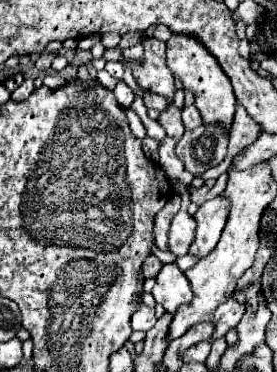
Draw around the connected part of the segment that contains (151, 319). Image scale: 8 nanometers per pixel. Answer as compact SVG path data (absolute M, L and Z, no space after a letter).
M140 305L134 315L132 315L132 329L134 331L148 331L152 329L156 323L156 315L154 315L154 307L148 305Z

